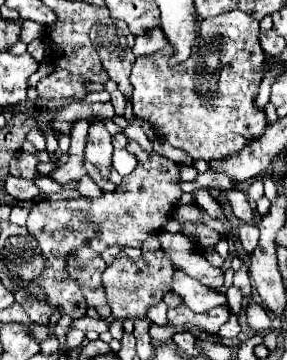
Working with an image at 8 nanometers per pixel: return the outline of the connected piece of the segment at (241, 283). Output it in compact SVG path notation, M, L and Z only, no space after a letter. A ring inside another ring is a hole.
M243 264L239 270L235 270L235 282L233 282L243 296L251 294L251 280L249 280L249 268Z

